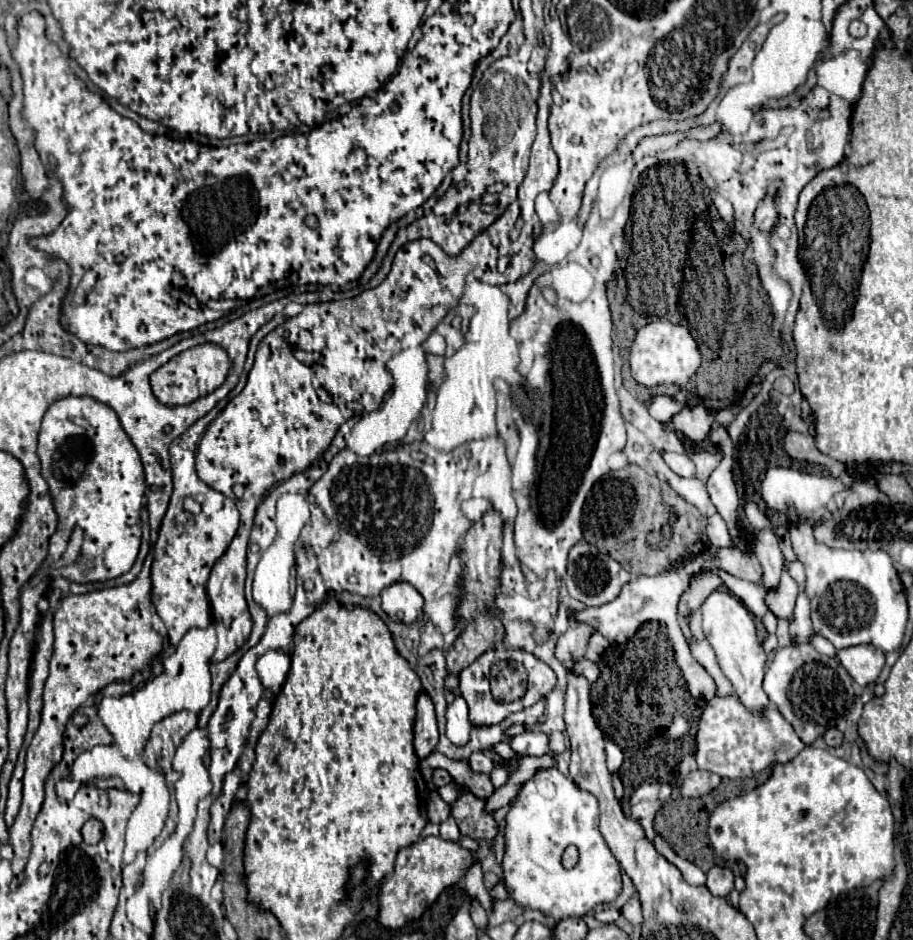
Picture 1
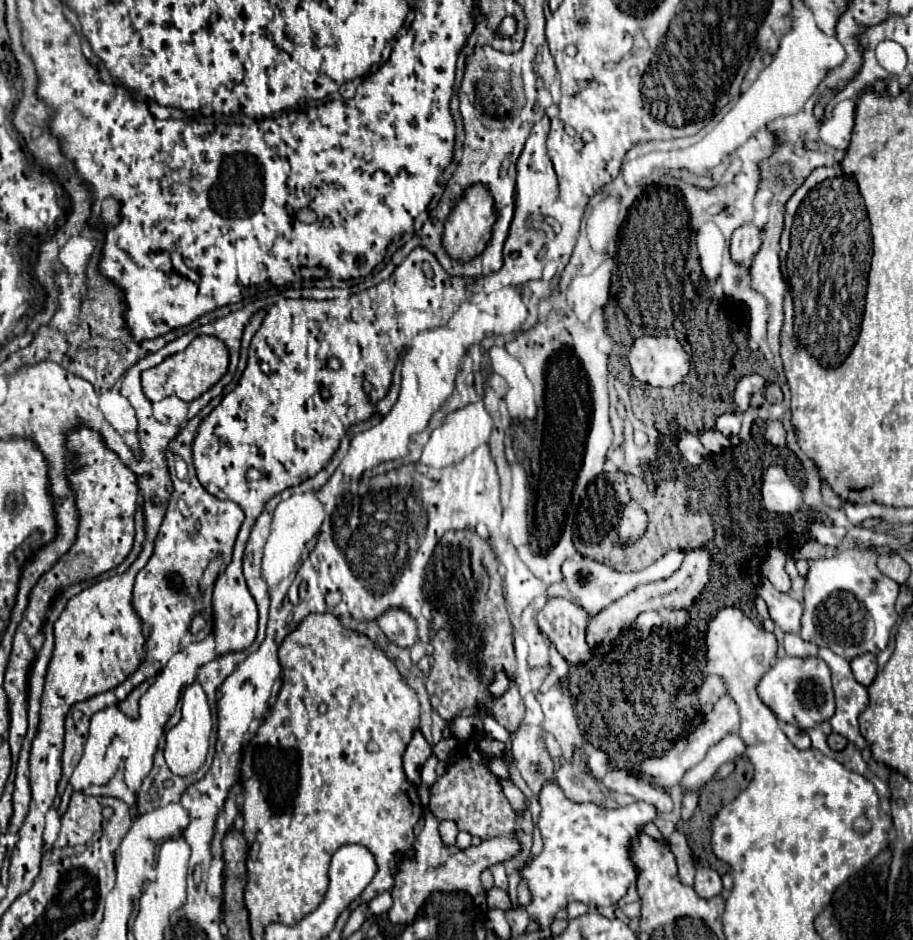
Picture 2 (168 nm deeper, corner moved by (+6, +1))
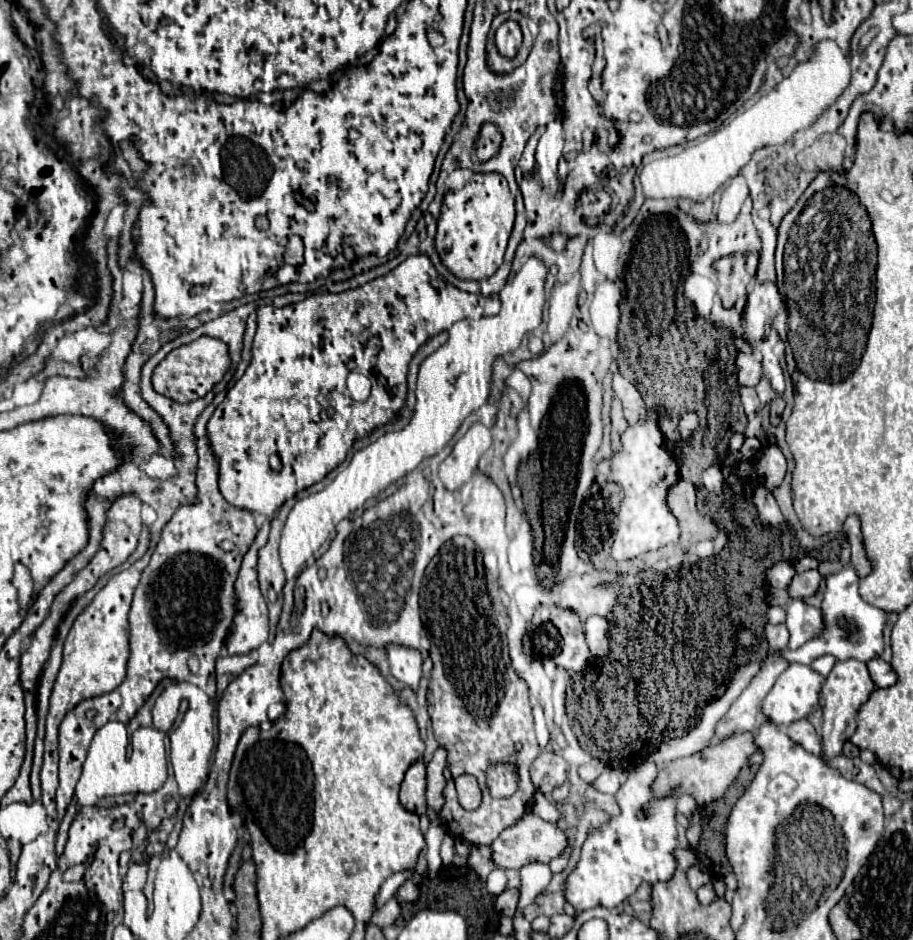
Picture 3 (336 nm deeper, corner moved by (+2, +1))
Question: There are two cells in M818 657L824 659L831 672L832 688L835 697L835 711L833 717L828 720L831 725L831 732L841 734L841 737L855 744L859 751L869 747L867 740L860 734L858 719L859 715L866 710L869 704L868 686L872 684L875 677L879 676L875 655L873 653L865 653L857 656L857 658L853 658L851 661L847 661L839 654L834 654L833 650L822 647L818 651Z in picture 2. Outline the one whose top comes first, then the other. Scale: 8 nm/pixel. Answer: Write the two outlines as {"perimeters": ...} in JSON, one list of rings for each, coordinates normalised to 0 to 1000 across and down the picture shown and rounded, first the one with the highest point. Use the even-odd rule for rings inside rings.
{"perimeters":[[[[900,688],[896,699],[903,701],[909,711],[912,738],[915,741],[915,756],[907,768],[910,779],[921,781],[931,790],[936,791],[941,799],[952,795],[942,781],[941,761],[952,749],[951,731],[936,723],[931,710],[931,703],[913,696],[912,691]]],[[[956,695],[943,696],[931,703],[932,713],[939,726],[951,731],[963,719],[961,701]]]]}

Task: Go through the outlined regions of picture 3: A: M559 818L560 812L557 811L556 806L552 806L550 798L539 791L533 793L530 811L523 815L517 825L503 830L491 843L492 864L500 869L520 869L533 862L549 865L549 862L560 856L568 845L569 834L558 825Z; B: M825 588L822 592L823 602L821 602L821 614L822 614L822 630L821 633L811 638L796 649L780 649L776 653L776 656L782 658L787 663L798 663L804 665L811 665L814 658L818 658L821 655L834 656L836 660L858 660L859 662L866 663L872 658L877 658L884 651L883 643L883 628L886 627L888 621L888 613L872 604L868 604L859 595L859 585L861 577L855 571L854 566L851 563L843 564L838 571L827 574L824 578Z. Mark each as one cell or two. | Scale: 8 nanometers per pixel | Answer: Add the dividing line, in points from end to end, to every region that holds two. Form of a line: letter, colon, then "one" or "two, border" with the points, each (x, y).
A: two, border (529, 812), (547, 821), (557, 823)
B: one

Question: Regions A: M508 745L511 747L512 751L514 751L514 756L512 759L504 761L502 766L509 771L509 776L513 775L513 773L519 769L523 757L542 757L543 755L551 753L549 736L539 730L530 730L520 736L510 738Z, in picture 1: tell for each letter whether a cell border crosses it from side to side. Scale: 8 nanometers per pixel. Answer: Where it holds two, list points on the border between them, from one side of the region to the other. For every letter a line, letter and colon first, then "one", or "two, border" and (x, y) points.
A: one

